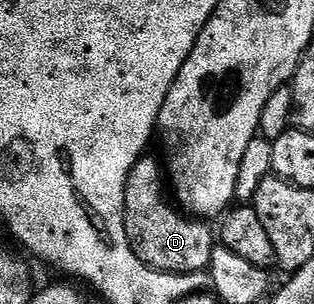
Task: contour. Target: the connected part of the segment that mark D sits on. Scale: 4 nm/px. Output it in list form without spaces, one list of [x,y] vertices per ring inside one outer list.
[[[152,154],[142,156],[140,160],[135,162],[135,166],[127,178],[127,186],[125,187],[125,233],[127,234],[127,242],[133,253],[141,259],[142,265],[146,269],[154,268],[157,274],[191,276],[204,273],[211,262],[211,254],[215,247],[214,229],[212,232],[205,225],[208,223],[204,219],[194,218],[182,211],[180,207],[175,206],[174,201],[167,195],[167,180],[163,175],[163,164],[160,159],[158,160]]]

